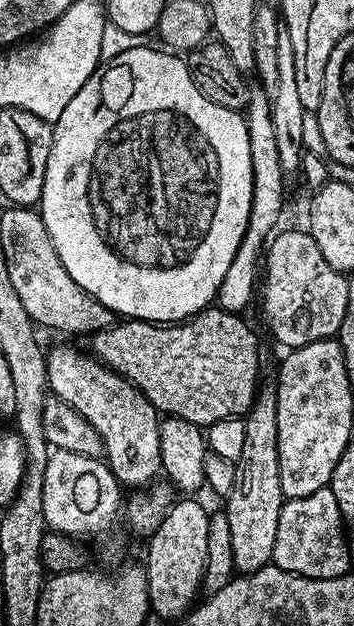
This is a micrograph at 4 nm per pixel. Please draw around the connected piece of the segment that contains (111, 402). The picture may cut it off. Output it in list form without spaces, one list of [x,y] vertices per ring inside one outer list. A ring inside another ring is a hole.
[[[64,344],[47,349],[49,393],[55,399],[66,402],[66,406],[78,410],[78,414],[82,414],[82,418],[94,426],[100,435],[108,468],[116,475],[116,481],[125,489],[139,490],[153,483],[162,472],[158,450],[161,417],[144,393],[139,392],[126,377],[106,367],[87,351],[84,352],[67,348]]]

